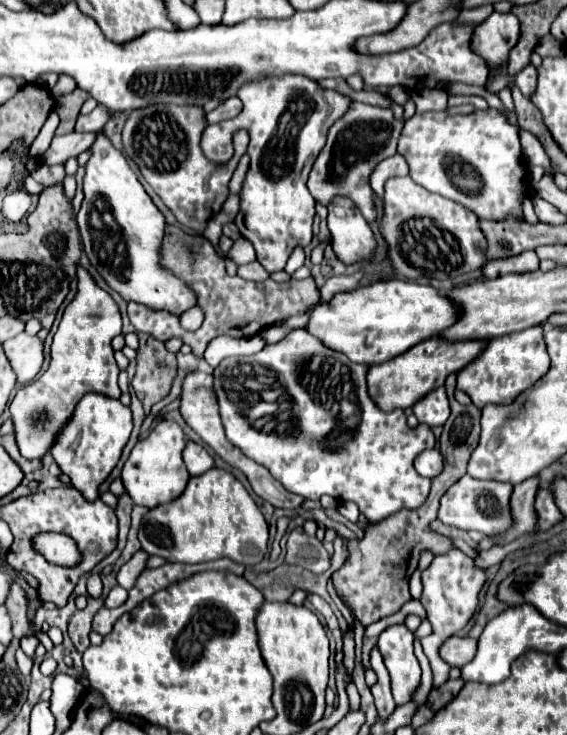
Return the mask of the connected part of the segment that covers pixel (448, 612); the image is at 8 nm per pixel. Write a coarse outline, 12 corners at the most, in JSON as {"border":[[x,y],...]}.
{"border":[[459,550],[421,572],[423,638],[437,688],[449,678],[439,648],[479,606],[485,570]]}

